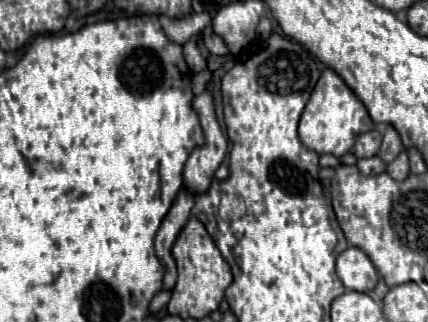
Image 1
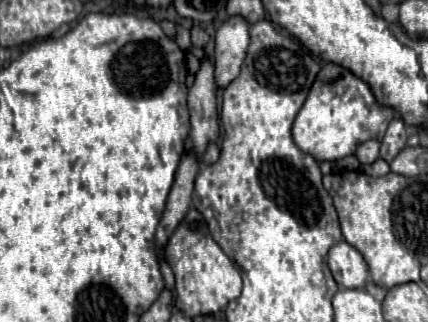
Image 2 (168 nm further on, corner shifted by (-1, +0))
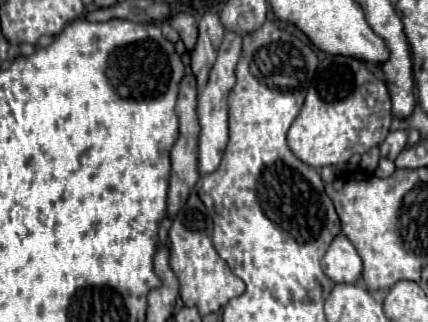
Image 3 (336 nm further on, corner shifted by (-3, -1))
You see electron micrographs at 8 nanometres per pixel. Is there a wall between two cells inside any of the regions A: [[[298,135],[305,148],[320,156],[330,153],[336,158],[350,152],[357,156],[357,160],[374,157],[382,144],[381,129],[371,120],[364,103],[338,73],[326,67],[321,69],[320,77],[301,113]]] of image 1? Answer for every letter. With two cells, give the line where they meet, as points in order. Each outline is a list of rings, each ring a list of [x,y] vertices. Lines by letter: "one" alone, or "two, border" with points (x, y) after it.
A: two, border (378, 128), (372, 128), (363, 132), (354, 142), (352, 151)

